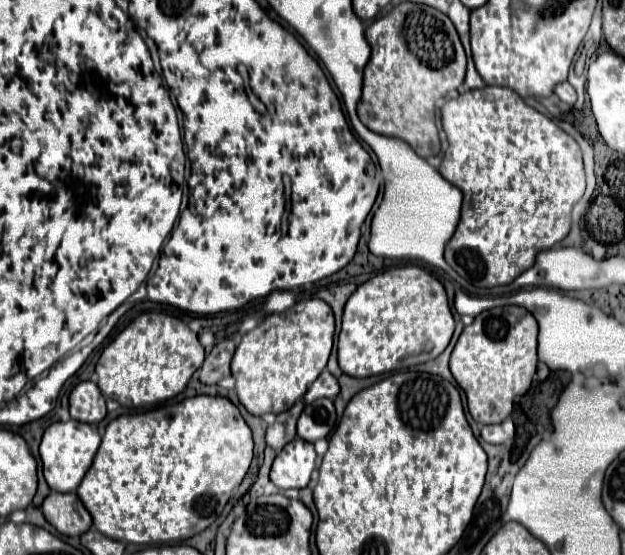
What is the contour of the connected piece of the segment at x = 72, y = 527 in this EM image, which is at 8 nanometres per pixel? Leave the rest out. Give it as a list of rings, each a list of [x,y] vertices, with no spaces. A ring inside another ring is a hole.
[[[52,492],[50,496],[46,496],[42,510],[46,520],[64,536],[80,536],[92,526],[90,512],[74,492]]]

